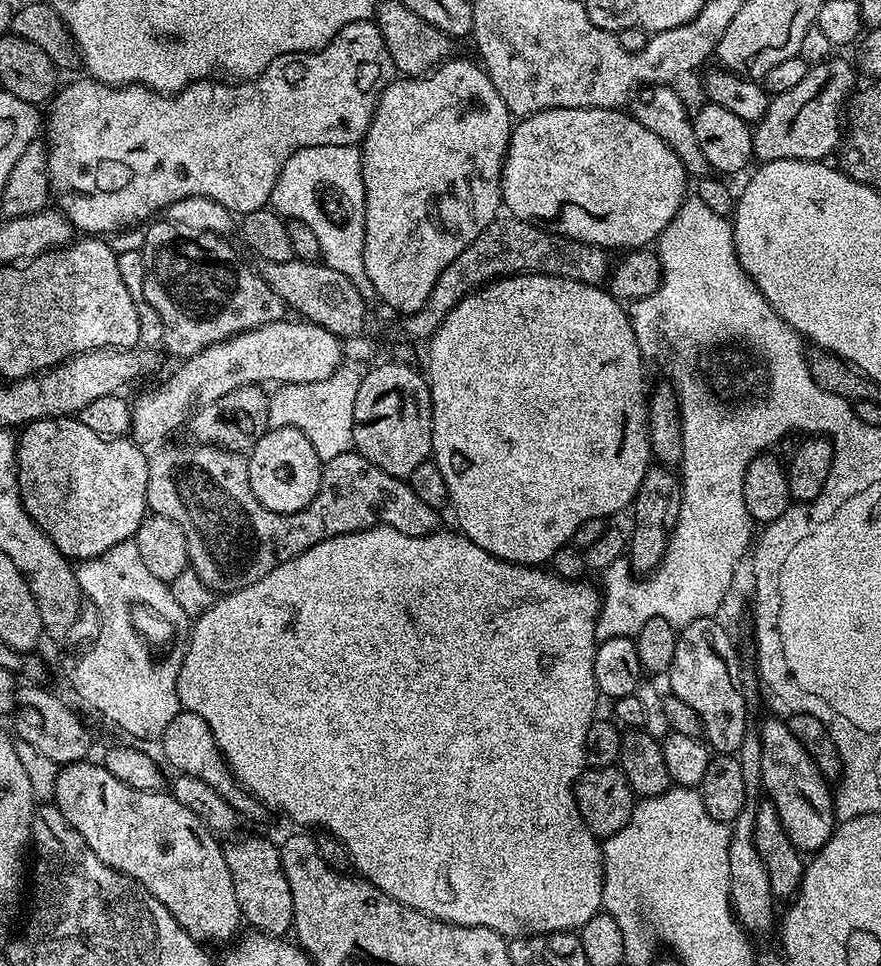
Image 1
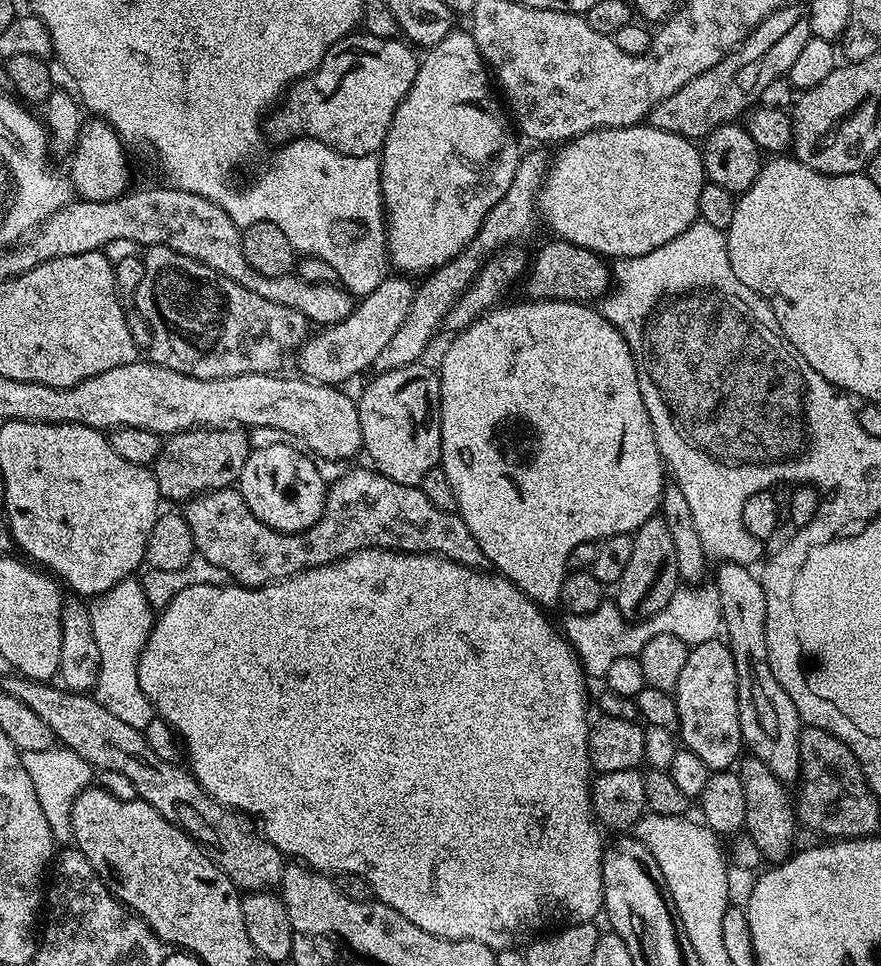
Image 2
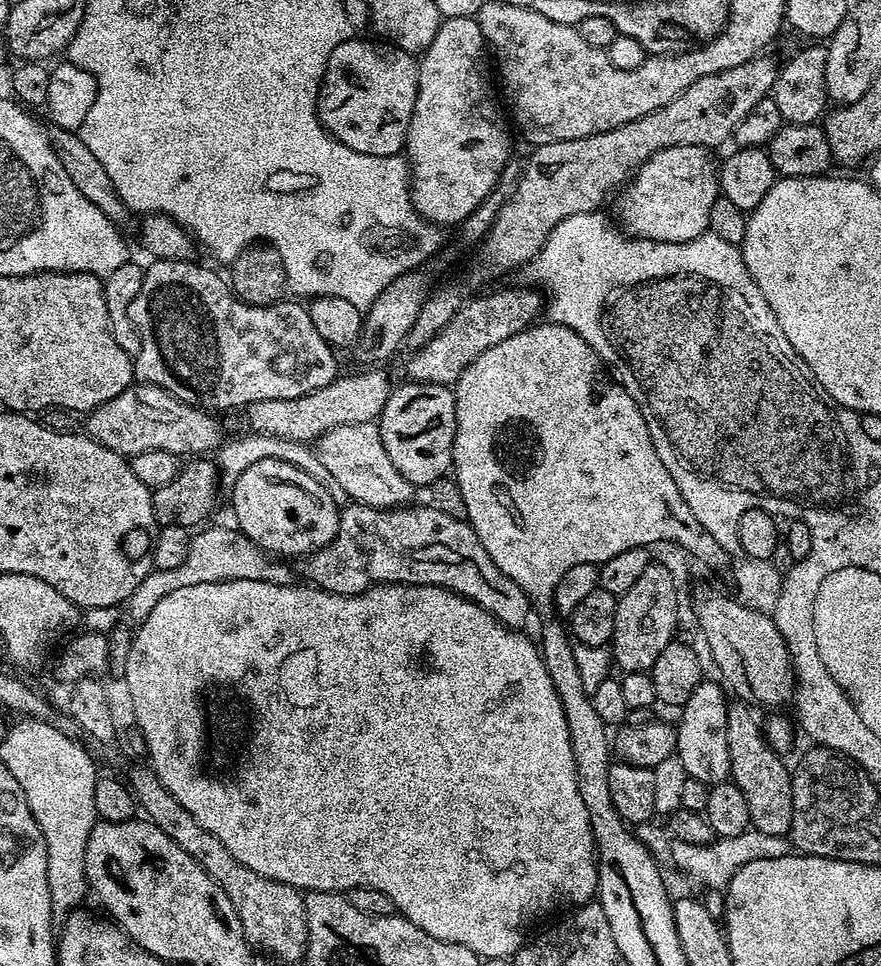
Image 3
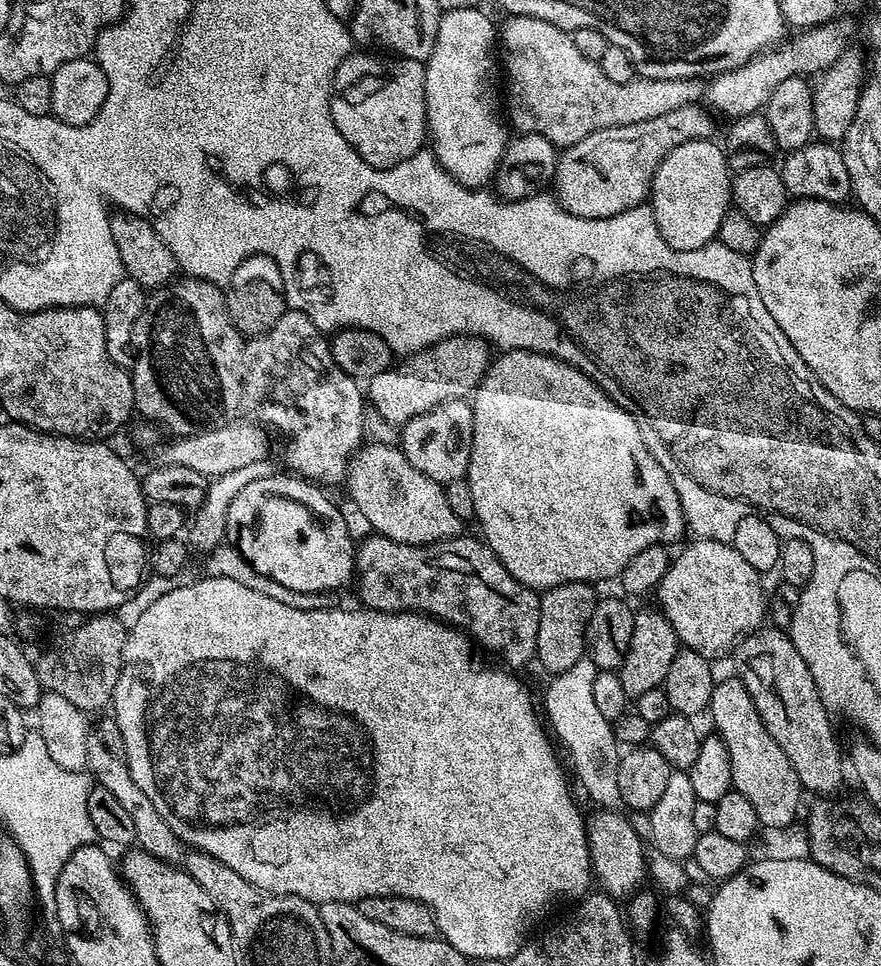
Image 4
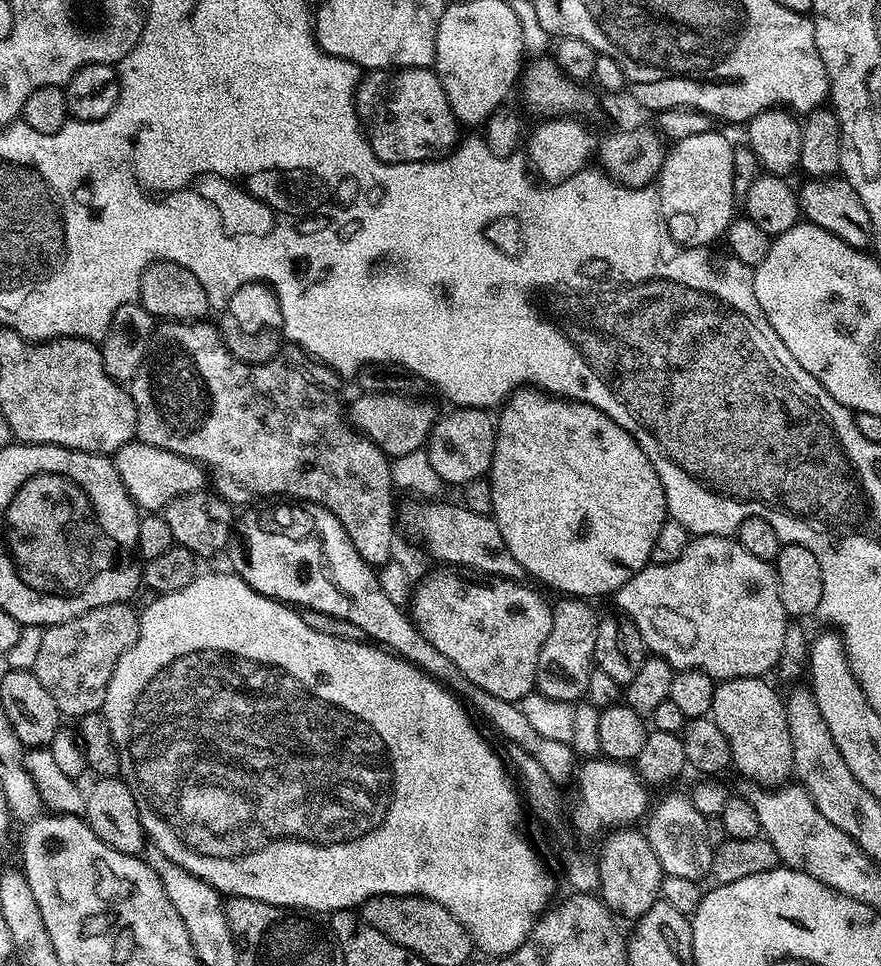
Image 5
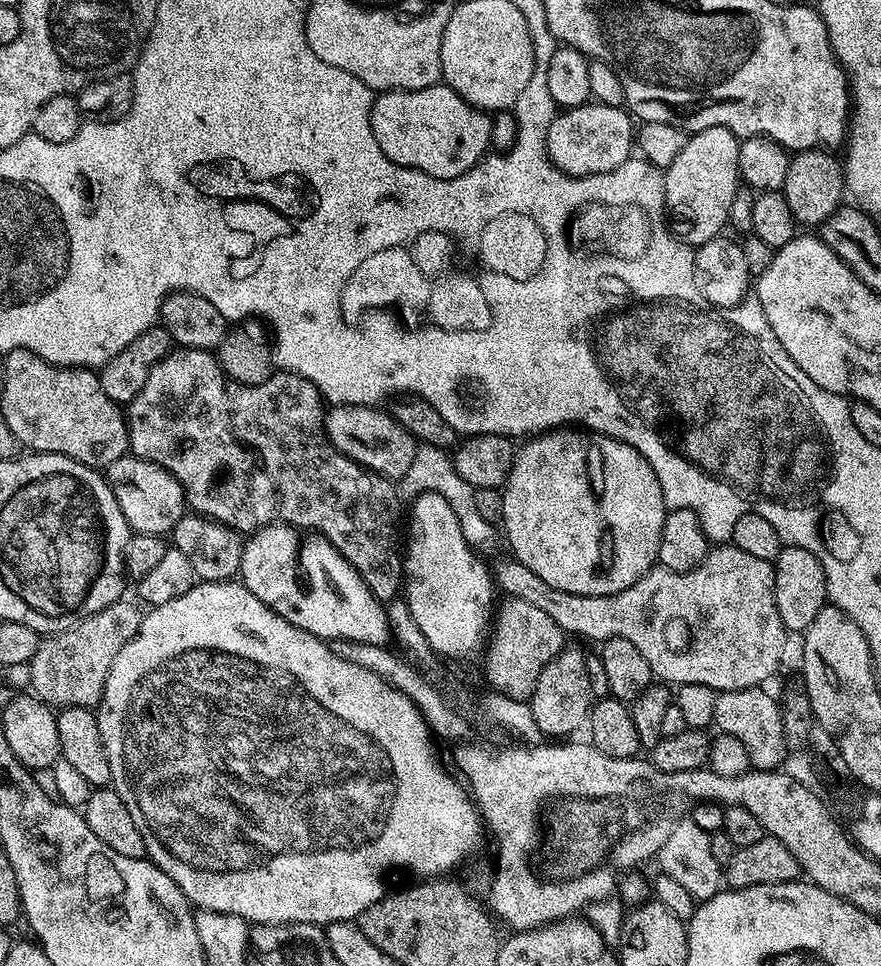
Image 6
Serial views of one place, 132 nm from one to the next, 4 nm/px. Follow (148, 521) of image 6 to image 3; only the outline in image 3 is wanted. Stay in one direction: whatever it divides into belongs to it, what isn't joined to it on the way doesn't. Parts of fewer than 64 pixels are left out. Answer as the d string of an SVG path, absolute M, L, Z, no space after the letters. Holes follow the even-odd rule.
M360 372L357 376L337 375L335 380L302 398L263 400L247 405L248 424L253 433L287 440L316 442L338 425L371 424L379 421L394 387L384 372Z

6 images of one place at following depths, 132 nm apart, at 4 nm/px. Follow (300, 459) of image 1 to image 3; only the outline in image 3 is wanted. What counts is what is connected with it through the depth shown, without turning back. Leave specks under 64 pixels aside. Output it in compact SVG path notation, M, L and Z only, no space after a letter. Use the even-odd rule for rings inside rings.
M262 458L262 462L254 462L254 466L246 466L236 483L231 485L232 512L236 515L235 527L252 540L257 547L276 558L303 558L312 552L326 547L334 538L340 525L340 508L330 498L326 486L322 486L306 470L298 470L285 460L278 458Z

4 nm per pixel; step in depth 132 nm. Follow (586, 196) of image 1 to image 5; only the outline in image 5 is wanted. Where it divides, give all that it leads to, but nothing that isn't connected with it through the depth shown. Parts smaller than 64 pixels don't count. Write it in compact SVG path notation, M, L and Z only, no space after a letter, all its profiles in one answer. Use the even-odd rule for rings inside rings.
M711 130L677 140L667 149L658 177L658 195L663 222L677 244L687 249L702 248L725 235L734 219L733 147L733 141Z

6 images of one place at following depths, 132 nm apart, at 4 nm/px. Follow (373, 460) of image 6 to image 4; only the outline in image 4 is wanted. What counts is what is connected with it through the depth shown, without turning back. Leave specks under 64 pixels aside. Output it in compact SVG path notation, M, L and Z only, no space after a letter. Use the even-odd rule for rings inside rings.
M461 334L439 340L420 352L405 355L401 364L400 361L393 363L385 372L367 381L367 403L386 422L403 426L418 414L426 414L446 402L471 397L488 370L488 348L489 341L471 334Z

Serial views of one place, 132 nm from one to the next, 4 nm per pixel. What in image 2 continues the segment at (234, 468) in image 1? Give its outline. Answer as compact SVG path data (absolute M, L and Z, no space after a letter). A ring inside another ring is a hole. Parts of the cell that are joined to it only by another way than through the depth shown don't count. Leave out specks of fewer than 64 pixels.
M371 466L352 468L349 472L347 469L337 480L331 481L324 494L324 509L320 520L304 532L279 532L254 518L250 506L246 506L244 495L236 486L220 488L217 492L202 492L199 496L192 497L183 505L182 514L190 526L197 553L228 572L237 585L245 588L275 584L277 580L297 576L308 568L335 564L342 557L367 548L390 548L394 552L430 552L467 568L483 569L486 564L478 542L474 542L474 534L470 534L466 522L459 514L438 510L438 506L433 506L430 498L422 494L419 486L394 482Z

